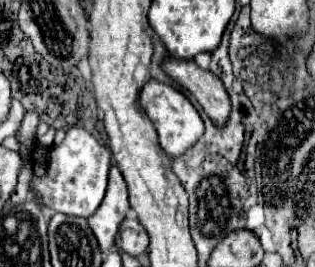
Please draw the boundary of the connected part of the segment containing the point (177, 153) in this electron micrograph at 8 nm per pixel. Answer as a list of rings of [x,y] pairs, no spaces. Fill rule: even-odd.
[[[154,79],[150,83],[146,83],[140,93],[140,105],[146,111],[146,115],[150,117],[150,121],[154,123],[162,149],[172,159],[182,157],[182,153],[186,153],[186,149],[190,149],[204,133],[204,121],[200,119],[194,105],[178,89],[166,85],[166,83],[158,83]]]

